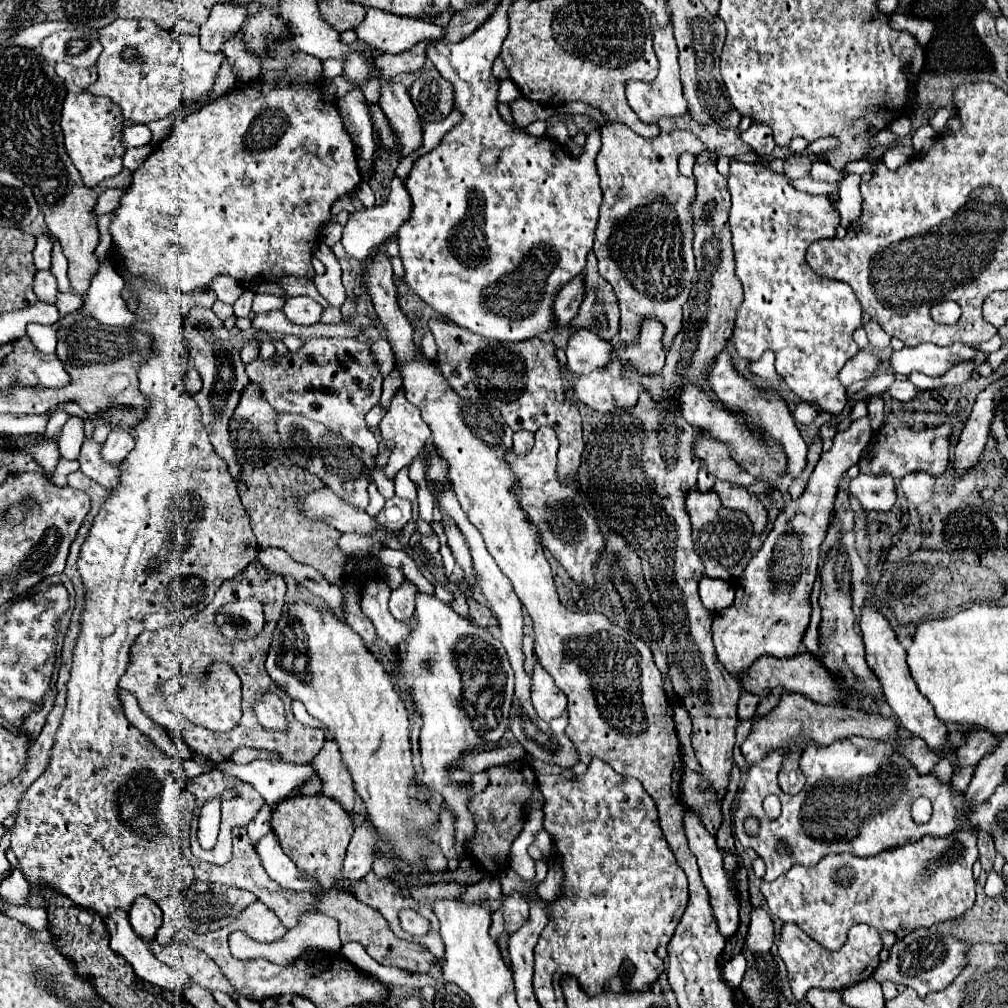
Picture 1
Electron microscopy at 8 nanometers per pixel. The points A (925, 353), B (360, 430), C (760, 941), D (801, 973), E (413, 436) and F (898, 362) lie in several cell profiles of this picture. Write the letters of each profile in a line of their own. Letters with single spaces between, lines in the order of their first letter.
A F
B
C
D
E

